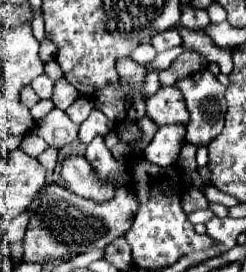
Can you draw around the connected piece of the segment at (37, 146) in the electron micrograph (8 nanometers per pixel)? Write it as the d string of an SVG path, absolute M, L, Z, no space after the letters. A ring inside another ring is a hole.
M31 133L23 137L21 147L23 147L23 149L27 149L27 153L29 153L31 157L39 157L43 151L47 151L47 149L49 149L49 145L47 145L47 143L45 143L41 137L31 135Z

